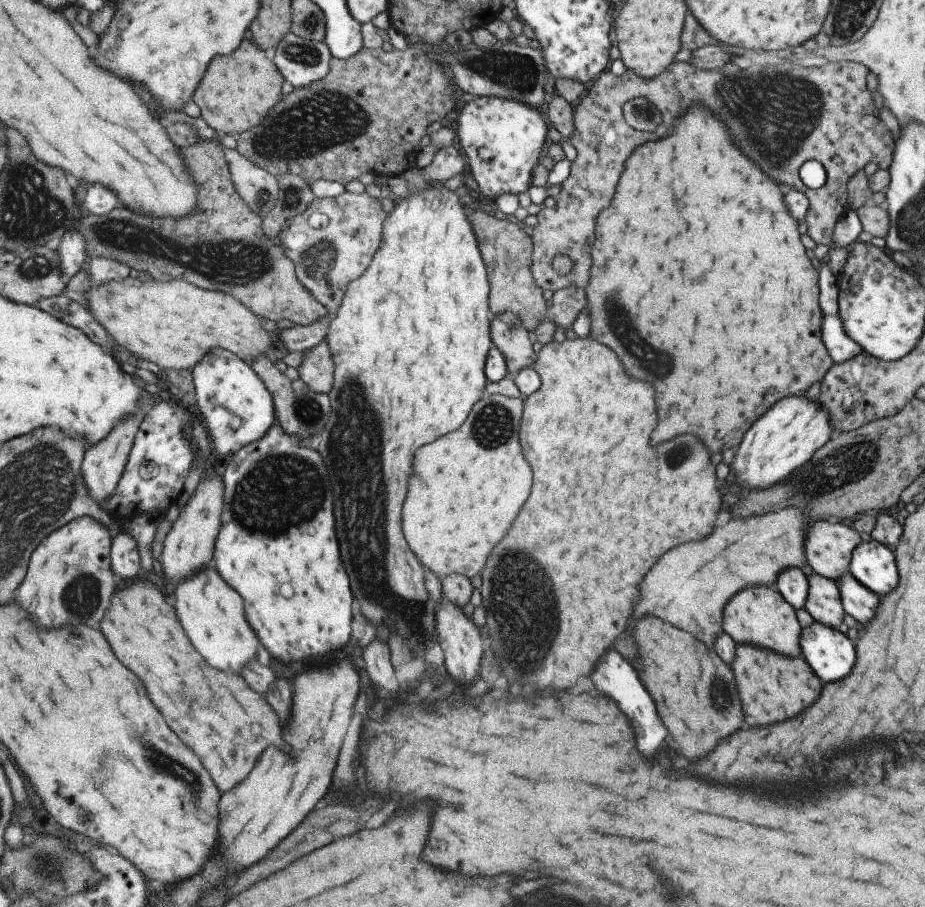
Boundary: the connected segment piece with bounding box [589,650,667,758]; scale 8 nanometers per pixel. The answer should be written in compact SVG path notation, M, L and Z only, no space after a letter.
M607 650L605 656L595 664L593 672L589 674L589 680L593 682L593 686L605 694L607 698L615 700L619 710L627 716L629 724L633 726L635 730L635 744L637 744L637 750L643 754L643 756L655 756L657 752L661 752L665 748L665 728L661 726L657 714L655 714L655 706L649 698L649 694L645 692L643 684L639 682L637 678L637 672L629 666L627 660L623 660L623 656L619 656L619 652L615 650Z

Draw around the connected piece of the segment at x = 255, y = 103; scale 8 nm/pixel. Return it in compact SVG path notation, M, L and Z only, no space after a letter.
M243 39L233 54L215 56L193 101L200 108L201 117L213 130L237 137L239 133L262 122L267 111L281 98L283 81L271 53L259 48L251 39Z

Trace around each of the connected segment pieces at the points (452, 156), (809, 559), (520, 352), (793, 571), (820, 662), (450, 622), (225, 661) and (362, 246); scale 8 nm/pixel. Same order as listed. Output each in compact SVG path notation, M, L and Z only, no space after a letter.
M450 144L447 147L441 147L432 159L431 164L421 170L414 167L407 172L410 180L414 178L423 178L426 182L434 181L444 182L452 176L466 171L465 155L456 144Z
M817 519L806 526L802 544L805 564L813 573L835 581L849 569L853 549L860 543L858 532L848 522Z
M507 311L502 312L501 315L491 316L489 336L492 346L503 355L509 377L518 370L527 367L530 362L535 362L536 354L531 349L531 333L527 332L523 323L512 312Z
M799 567L785 568L775 578L775 590L790 604L794 610L804 605L808 584L804 572Z
M815 621L800 629L798 643L799 656L821 682L843 678L855 662L853 644L849 638L833 627Z
M437 601L434 606L434 633L442 648L444 658L443 668L447 668L447 672L455 678L459 678L459 682L469 682L477 670L479 670L479 660L486 648L487 638L479 634L478 626L473 623L471 617L468 617L462 607L457 607L452 602Z
M205 568L199 576L191 580L183 580L183 584L175 590L177 596L177 610L191 642L199 652L207 658L207 662L215 668L239 672L247 660L255 656L257 650L257 636L249 628L243 616L243 600L237 590L233 590L215 568Z
M343 191L333 198L317 198L303 212L288 218L279 228L277 241L294 264L299 282L328 311L340 305L346 286L357 278L377 248L386 213L367 193Z

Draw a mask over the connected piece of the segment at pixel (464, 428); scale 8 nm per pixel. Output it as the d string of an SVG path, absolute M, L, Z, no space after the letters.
M498 393L492 395L485 394L473 404L470 413L467 414L467 418L465 418L465 422L463 422L457 430L453 430L453 432L449 432L449 434L445 434L445 436L433 440L431 444L425 444L423 448L415 450L415 458L413 458L413 466L411 466L413 474L411 474L409 482L407 482L407 496L405 496L403 512L401 512L401 526L403 526L403 536L405 536L407 546L411 548L411 552L417 556L417 560L419 560L421 564L425 564L439 579L443 579L453 573L466 576L469 579L477 573L480 573L483 564L485 564L485 558L487 558L489 552L491 552L491 548L501 540L501 536L503 536L505 530L509 528L511 520L515 518L517 510L519 510L521 504L525 502L525 498L527 498L527 494L529 494L529 488L531 488L531 470L529 470L527 462L521 458L521 452L519 452L517 442L517 432L521 415L522 401L520 397L507 397Z

